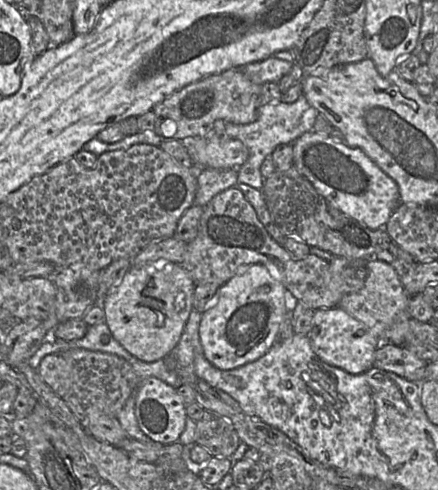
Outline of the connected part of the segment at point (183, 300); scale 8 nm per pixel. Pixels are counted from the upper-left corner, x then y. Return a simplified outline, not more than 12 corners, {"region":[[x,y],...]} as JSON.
{"region":[[170,261],[132,266],[104,322],[133,356],[172,354],[195,283]]}

